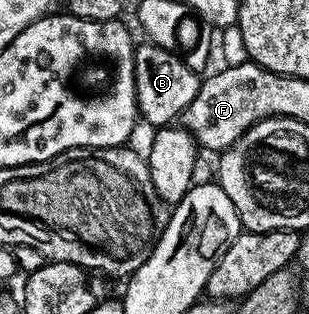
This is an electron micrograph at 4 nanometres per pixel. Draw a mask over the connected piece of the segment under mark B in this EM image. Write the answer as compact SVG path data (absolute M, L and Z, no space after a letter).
M152 44L138 45L133 52L135 68L135 92L137 93L137 113L153 125L160 128L176 123L181 114L195 100L202 79L198 71L189 67L184 57L176 58L172 49Z

